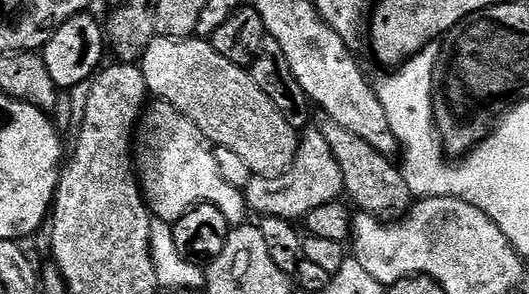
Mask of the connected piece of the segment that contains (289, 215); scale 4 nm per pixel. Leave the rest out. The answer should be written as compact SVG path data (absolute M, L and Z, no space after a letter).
M309 128L300 135L299 146L303 151L298 153L292 166L275 178L253 176L243 186L245 205L257 216L279 216L290 220L303 220L319 204L331 204L345 194L343 172L339 172L339 162L335 160L335 152L327 145L320 129Z

